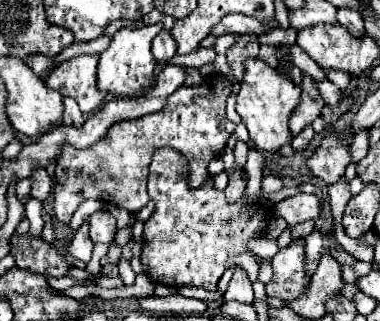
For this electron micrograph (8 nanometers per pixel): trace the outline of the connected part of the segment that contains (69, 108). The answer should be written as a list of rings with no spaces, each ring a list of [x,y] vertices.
[[[64,98],[64,118],[62,122],[66,126],[74,126],[74,128],[80,128],[84,124],[84,114],[80,112],[78,104],[72,100],[72,98]]]

